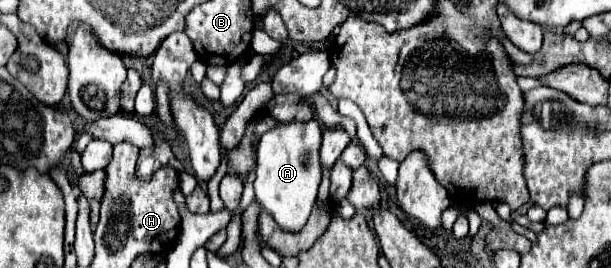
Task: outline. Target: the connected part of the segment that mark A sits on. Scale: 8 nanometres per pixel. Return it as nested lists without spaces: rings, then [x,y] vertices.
[[[317,119],[307,123],[291,121],[279,123],[275,129],[263,133],[257,145],[257,171],[255,171],[255,197],[257,203],[271,213],[277,225],[289,233],[303,229],[317,201],[317,189],[321,183],[319,163],[321,127]]]

